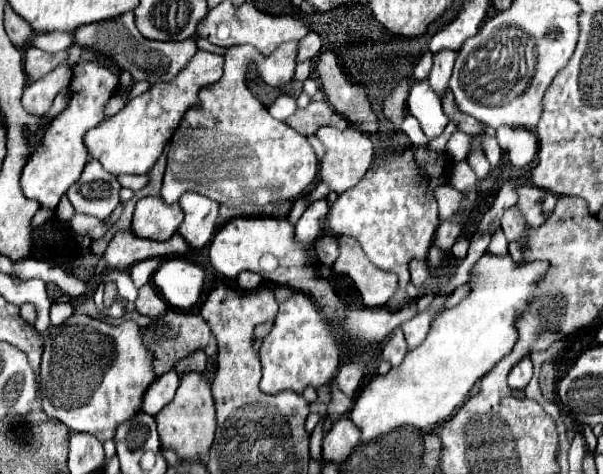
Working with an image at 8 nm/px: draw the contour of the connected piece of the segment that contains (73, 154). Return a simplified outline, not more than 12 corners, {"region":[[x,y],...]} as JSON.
{"region":[[77,65],[71,101],[27,161],[21,189],[55,209],[87,159],[119,77]]}

